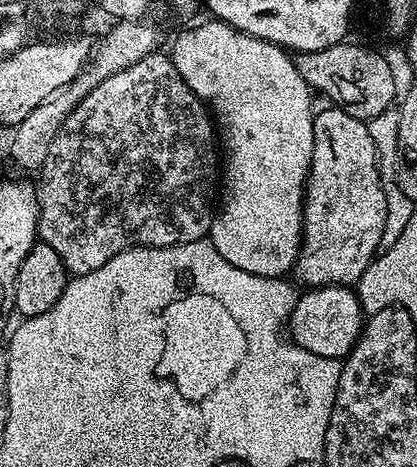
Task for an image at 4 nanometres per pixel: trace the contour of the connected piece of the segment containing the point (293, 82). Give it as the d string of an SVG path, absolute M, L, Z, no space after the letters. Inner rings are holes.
M207 19L204 25L195 25L187 29L169 48L169 56L173 67L185 79L187 86L194 91L199 100L207 106L214 124L217 126L217 137L221 142L221 153L227 156L227 170L221 173L221 201L223 206L218 206L217 215L211 218L211 231L209 240L213 247L217 247L217 255L221 259L233 263L233 267L241 267L241 271L249 271L253 275L262 277L283 277L290 274L295 266L295 260L299 257L299 244L303 241L303 194L307 187L307 178L311 176L311 160L313 159L313 135L315 134L315 113L311 109L311 97L313 91L301 79L297 71L292 54L284 49L282 45L275 45L272 41L257 39L248 33L242 33L226 25L223 21Z

